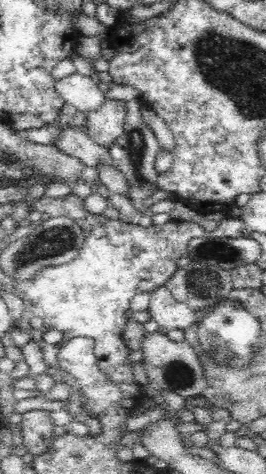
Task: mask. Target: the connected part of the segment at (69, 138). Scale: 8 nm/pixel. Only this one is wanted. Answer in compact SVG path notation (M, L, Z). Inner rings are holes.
M85 127L64 128L54 145L60 152L78 158L85 166L94 168L96 166L112 166L120 172L120 169L114 165L114 161L110 159L108 147L94 143Z

